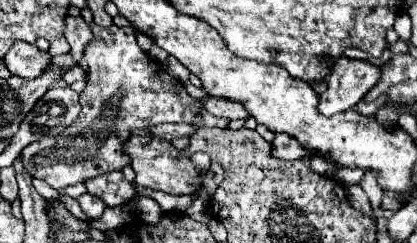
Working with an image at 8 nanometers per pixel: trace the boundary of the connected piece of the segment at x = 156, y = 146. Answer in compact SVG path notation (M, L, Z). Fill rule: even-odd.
M131 136L123 144L123 152L131 160L137 186L151 188L151 190L163 190L169 194L195 194L197 192L201 174L193 168L189 156L175 150L171 142L167 144L167 140L153 138L153 136Z

